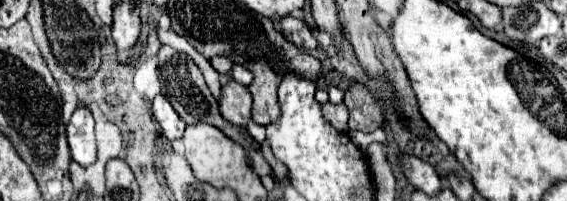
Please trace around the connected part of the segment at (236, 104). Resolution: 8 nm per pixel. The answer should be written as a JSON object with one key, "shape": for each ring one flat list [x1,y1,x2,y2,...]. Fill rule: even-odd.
{"shape":[[229,79,221,85,221,97,219,97,221,115,235,123,235,125,247,125,251,119,251,93,245,85,237,83,235,79]]}

